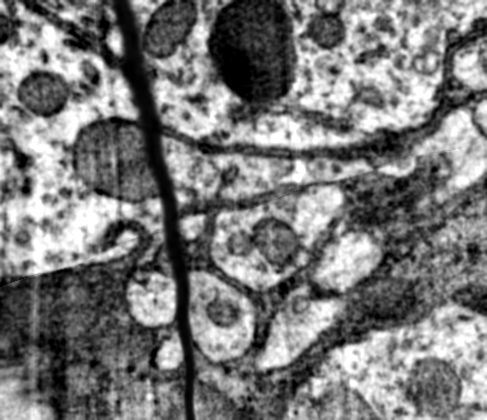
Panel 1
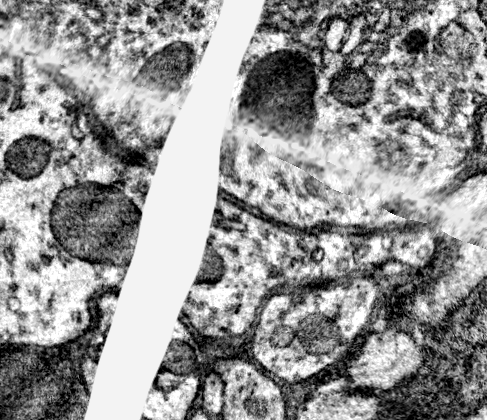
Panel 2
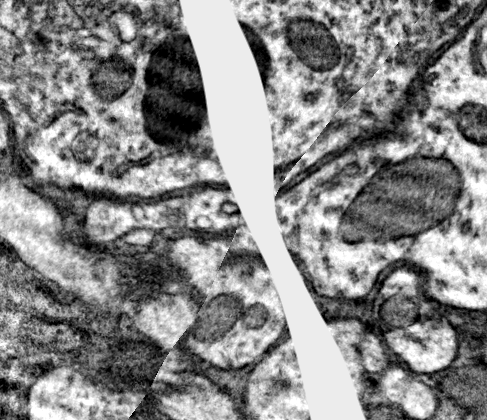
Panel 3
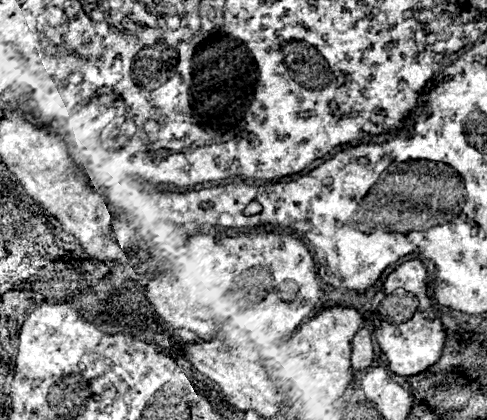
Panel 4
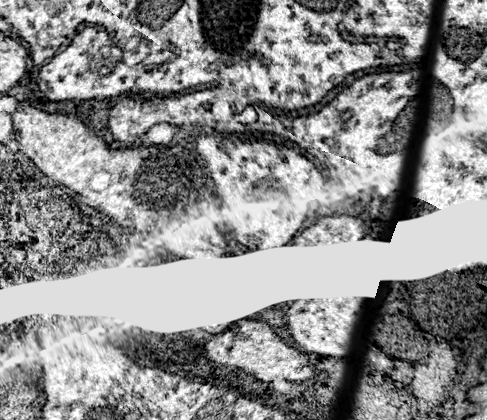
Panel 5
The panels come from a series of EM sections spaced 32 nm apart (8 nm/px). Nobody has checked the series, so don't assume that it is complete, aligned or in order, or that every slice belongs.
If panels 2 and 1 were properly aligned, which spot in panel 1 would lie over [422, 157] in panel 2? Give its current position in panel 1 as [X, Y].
[394, 93]

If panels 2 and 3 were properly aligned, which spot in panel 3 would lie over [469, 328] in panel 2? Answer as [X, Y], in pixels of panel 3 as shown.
[65, 306]

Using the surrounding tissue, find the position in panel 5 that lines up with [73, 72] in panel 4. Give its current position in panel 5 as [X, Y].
[53, 16]

